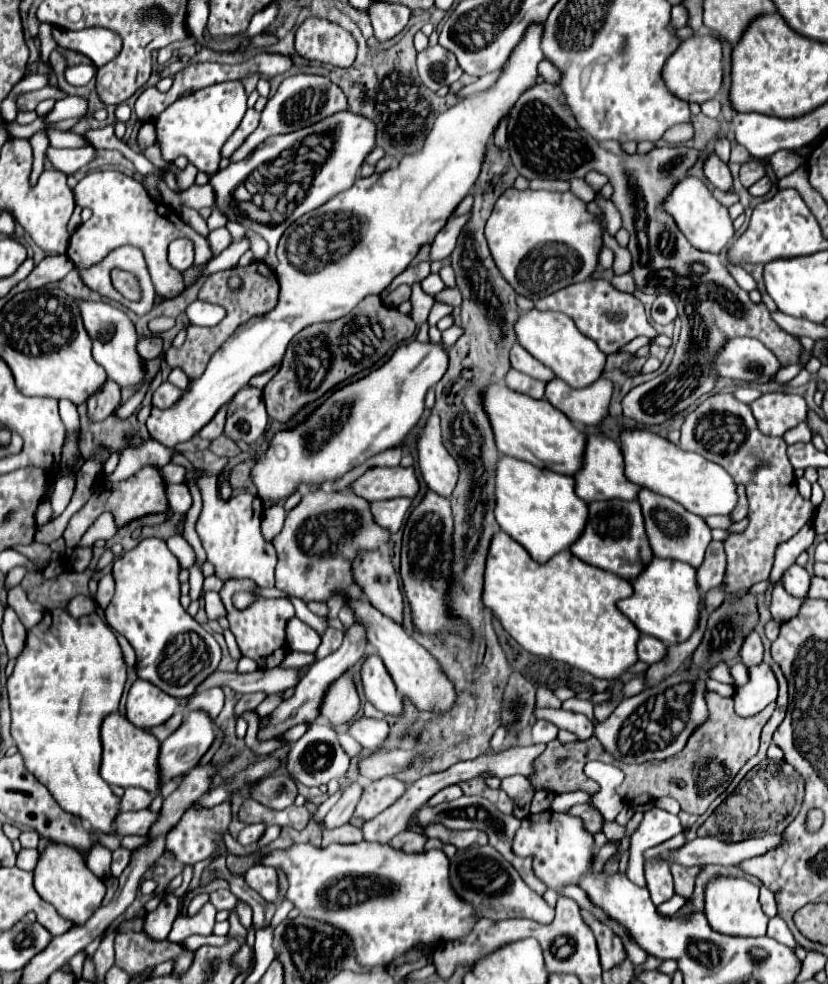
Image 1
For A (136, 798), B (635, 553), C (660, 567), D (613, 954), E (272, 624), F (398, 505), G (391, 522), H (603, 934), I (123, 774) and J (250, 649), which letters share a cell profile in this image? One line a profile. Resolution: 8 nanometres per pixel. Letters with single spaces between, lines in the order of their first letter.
A
B
C
D H
E J
F G
I

